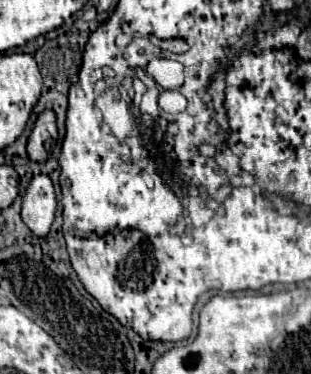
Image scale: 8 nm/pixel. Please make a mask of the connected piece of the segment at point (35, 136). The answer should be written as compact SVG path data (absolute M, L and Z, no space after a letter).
M45 109L35 125L33 125L33 131L29 135L29 141L27 141L27 153L33 161L45 161L49 157L49 151L51 147L55 145L57 141L57 125L55 125L55 113L53 109Z

